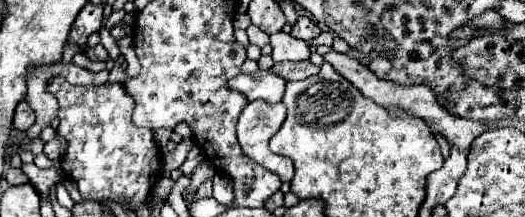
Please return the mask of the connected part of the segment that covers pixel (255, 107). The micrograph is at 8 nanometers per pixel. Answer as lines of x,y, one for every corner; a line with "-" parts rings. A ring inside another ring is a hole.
249,102
245,106
245,110
241,112
241,116
239,116
239,122
237,122
237,138
239,138
241,150
249,158
253,158
263,168
275,172
281,178
281,182
291,182
291,178
293,178
293,162
291,162
291,158
277,156
277,154
273,154
269,150
269,138
281,128
283,120
285,120
285,106
281,102
275,104
275,106
269,106
267,102

